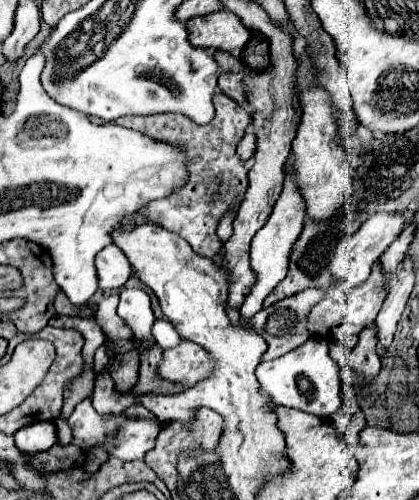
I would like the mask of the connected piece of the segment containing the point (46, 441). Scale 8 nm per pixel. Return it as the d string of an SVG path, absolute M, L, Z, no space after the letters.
M40 421L28 427L22 427L16 435L16 445L20 449L26 449L28 453L36 453L36 451L46 451L50 449L58 439L56 439L56 429L52 421Z

